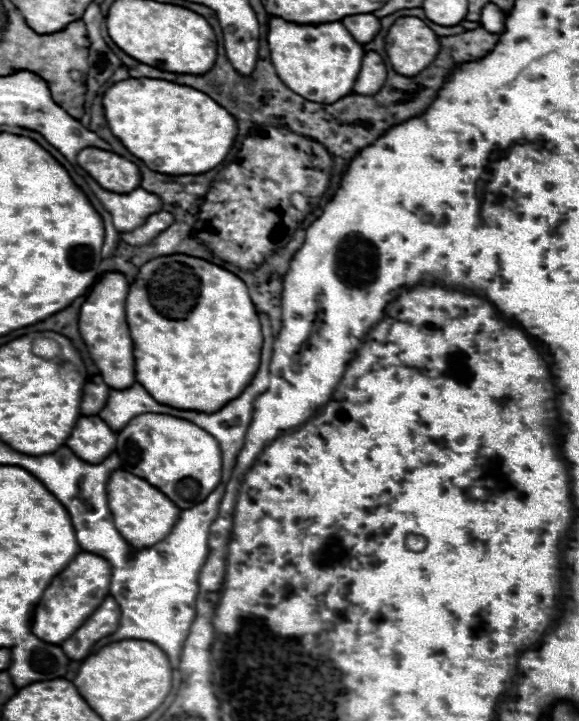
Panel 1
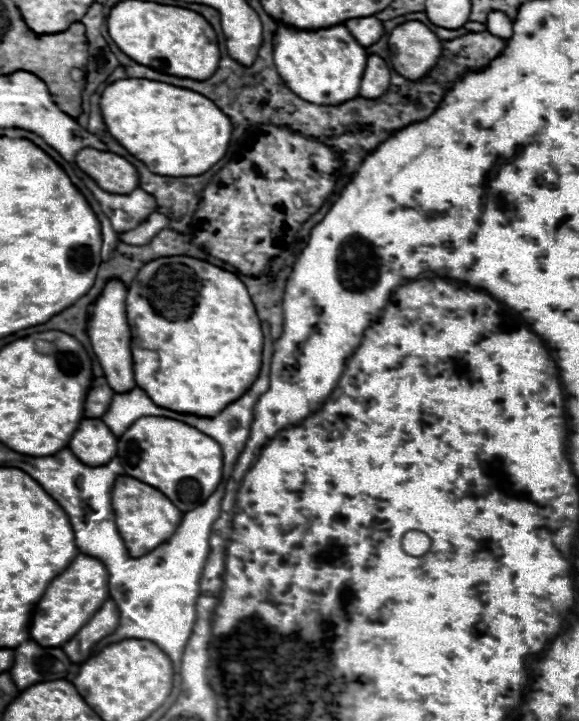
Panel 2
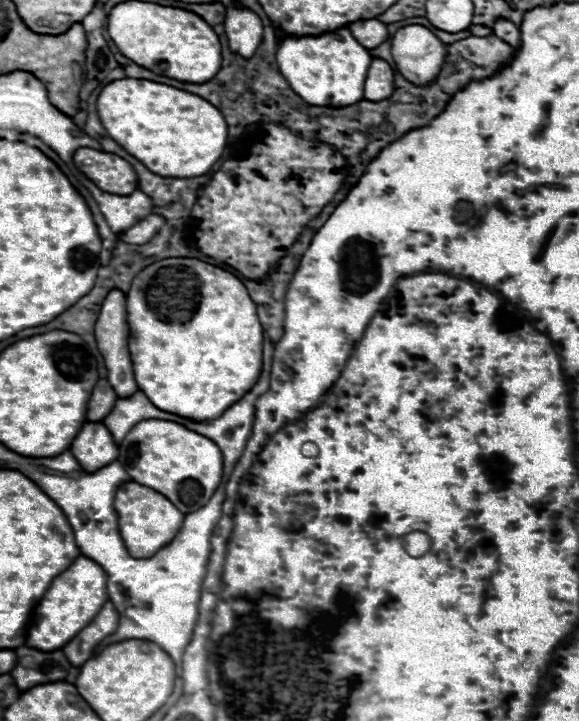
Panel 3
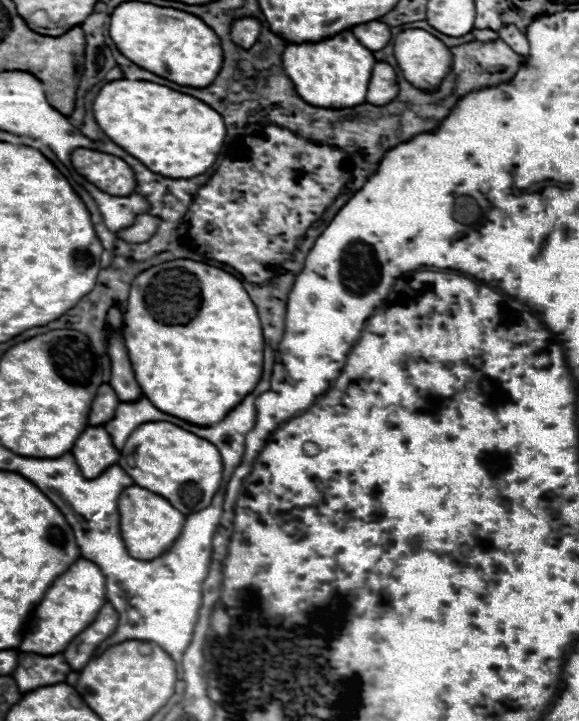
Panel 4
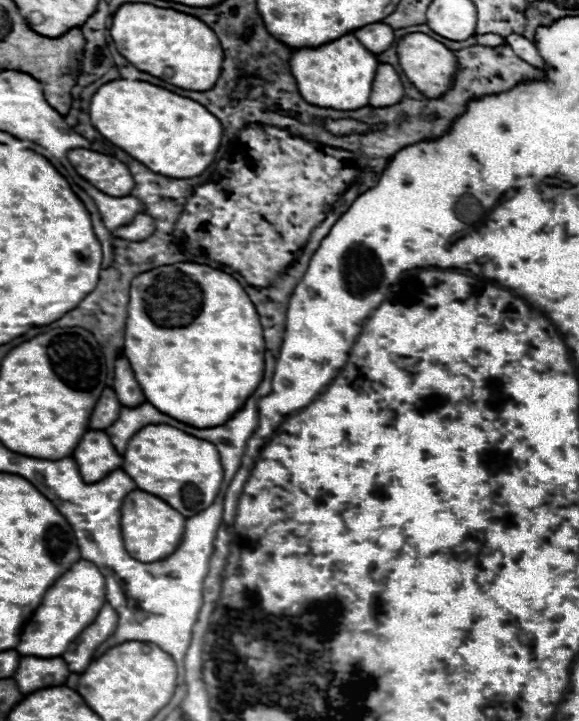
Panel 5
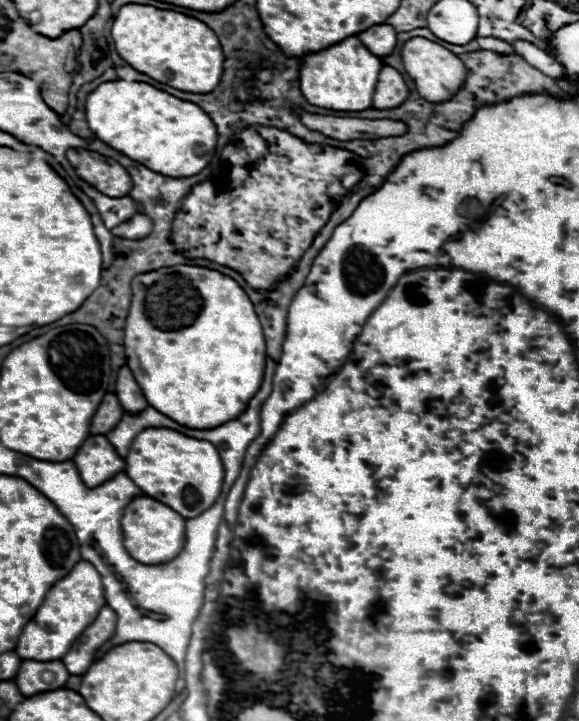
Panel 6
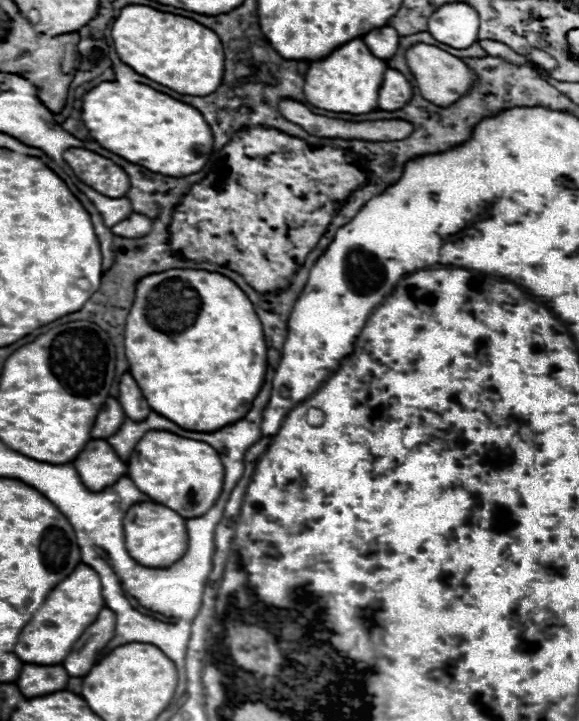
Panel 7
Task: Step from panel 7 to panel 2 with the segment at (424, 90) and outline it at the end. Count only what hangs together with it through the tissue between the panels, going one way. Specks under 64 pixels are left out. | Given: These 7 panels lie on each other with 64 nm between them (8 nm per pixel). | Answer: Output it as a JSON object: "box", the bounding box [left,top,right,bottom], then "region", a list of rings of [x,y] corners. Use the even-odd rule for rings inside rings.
{"box":[388,20,442,78],"region":[[[408,20],[398,24],[388,38],[390,62],[404,78],[420,78],[442,54],[440,38],[422,22]]]}

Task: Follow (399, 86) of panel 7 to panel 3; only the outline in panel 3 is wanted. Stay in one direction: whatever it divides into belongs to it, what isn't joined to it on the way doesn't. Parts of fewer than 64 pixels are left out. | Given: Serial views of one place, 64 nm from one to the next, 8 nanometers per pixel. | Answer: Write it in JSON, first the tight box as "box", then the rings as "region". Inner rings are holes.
{"box":[364,58,394,102],"region":[[[372,58],[368,78],[364,82],[364,100],[380,102],[380,98],[388,98],[388,94],[392,94],[392,78],[394,72],[390,64],[382,58]]]}

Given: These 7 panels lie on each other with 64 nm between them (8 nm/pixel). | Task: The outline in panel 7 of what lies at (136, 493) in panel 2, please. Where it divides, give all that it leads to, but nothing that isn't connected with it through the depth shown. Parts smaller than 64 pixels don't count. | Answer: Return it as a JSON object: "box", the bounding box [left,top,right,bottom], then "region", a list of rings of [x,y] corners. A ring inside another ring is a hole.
{"box":[124,502,188,566],"region":[[[138,502],[132,506],[132,510],[128,508],[124,516],[124,536],[126,550],[142,566],[172,566],[172,562],[180,560],[188,548],[186,520],[174,510],[168,510],[156,502]]]}

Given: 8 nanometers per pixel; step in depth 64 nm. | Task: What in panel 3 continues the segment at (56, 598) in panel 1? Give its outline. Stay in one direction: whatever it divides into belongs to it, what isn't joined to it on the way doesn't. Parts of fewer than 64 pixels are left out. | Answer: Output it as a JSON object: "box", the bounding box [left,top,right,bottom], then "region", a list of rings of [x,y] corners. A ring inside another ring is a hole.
{"box":[28,556,108,650],"region":[[[78,556],[76,562],[52,582],[48,588],[48,594],[40,600],[40,606],[32,612],[30,628],[28,628],[28,646],[36,650],[60,650],[66,642],[70,642],[84,626],[92,622],[92,618],[98,614],[98,610],[108,602],[106,592],[106,572],[100,568],[98,562]]]}

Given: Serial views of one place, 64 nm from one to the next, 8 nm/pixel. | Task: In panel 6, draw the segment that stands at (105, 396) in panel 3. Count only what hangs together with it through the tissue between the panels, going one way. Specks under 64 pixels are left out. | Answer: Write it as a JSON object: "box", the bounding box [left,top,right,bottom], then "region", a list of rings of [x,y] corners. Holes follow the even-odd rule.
{"box":[90,392,124,434],"region":[[[110,392],[104,394],[104,400],[100,402],[100,406],[92,418],[92,426],[90,426],[92,434],[110,432],[120,422],[122,414],[124,414],[124,408],[120,406],[116,394],[110,394]]]}

